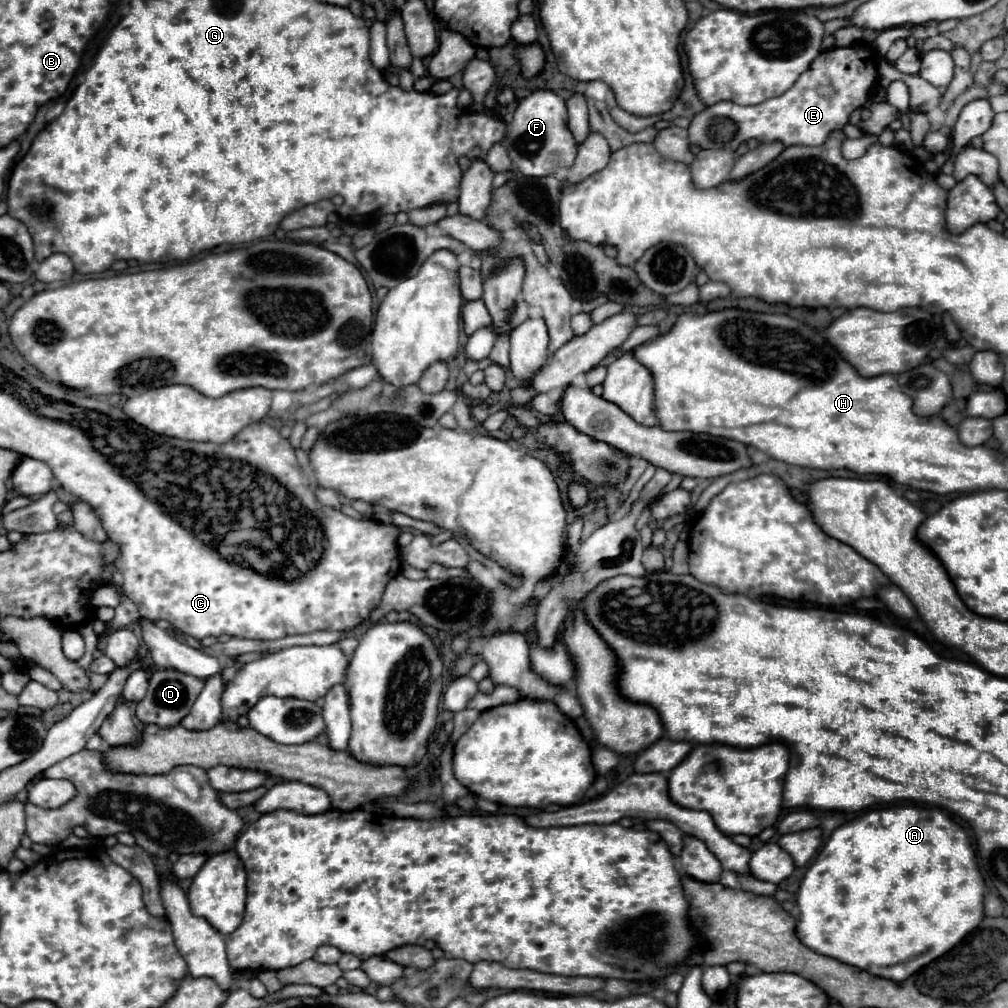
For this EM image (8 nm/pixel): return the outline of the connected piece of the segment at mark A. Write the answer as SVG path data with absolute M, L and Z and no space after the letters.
M898 805L898 807L888 807L888 809L866 811L860 817L856 817L854 821L838 827L832 833L830 841L818 853L814 865L806 871L806 875L800 883L800 889L798 889L798 899L796 899L798 907L800 907L800 921L796 925L796 933L802 939L802 943L806 943L806 947L810 947L822 955L828 955L842 963L854 965L876 977L904 981L910 975L914 975L918 969L922 969L924 965L928 965L934 959L948 953L970 931L974 931L980 925L980 921L984 917L984 895L986 895L986 883L984 883L984 877L980 875L970 839L968 839L966 831L956 821L952 821L946 813L942 813L940 809L928 809L928 807L918 807L918 805Z

